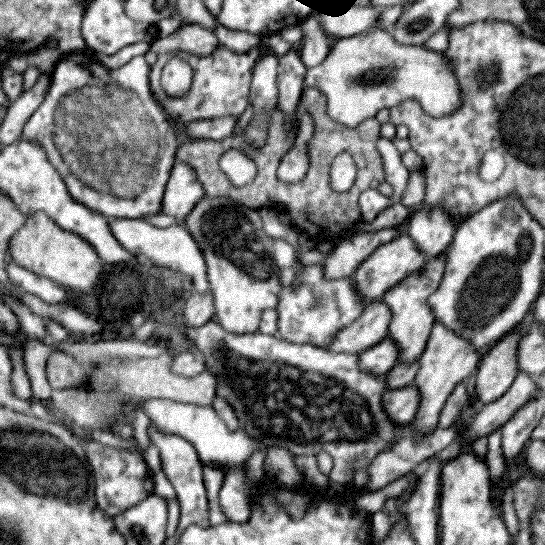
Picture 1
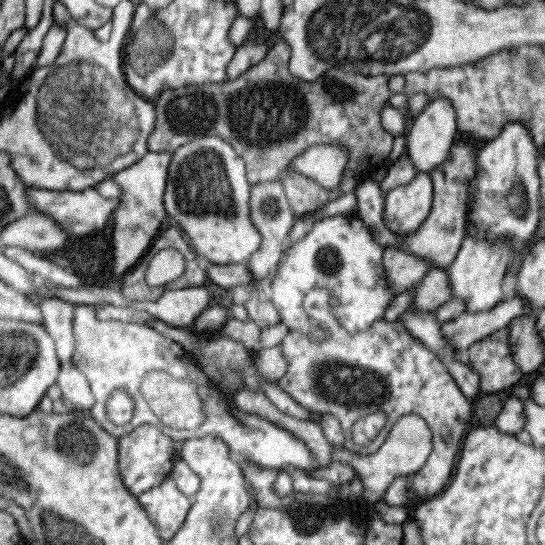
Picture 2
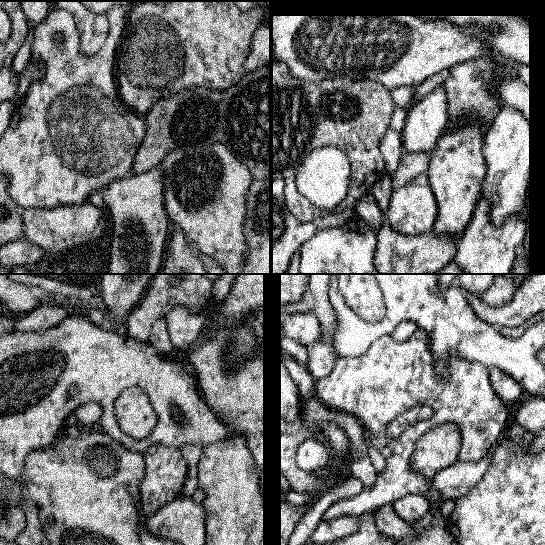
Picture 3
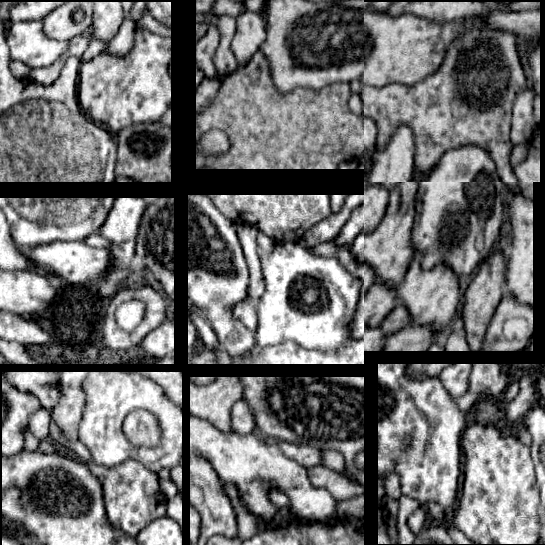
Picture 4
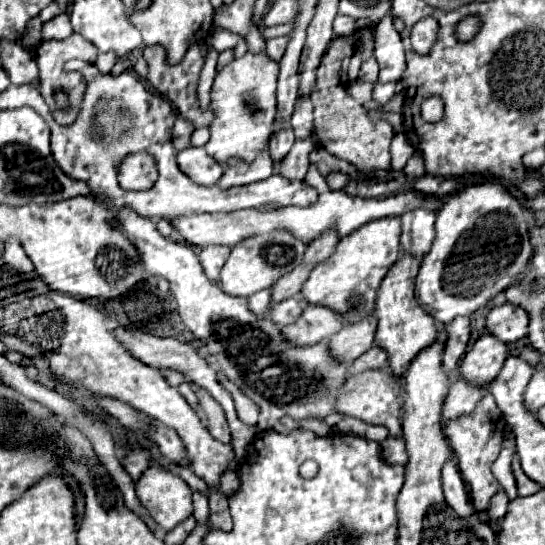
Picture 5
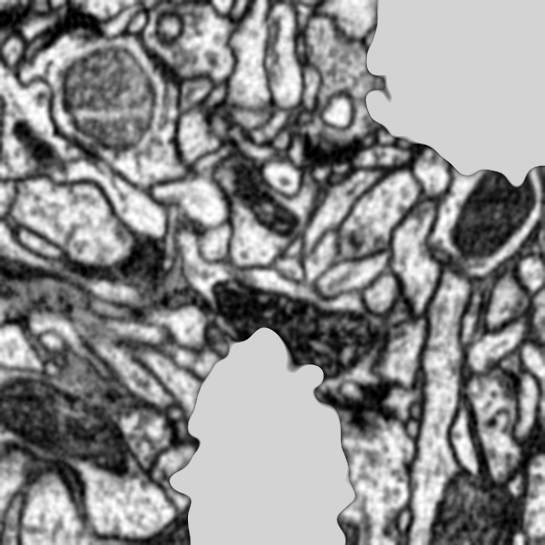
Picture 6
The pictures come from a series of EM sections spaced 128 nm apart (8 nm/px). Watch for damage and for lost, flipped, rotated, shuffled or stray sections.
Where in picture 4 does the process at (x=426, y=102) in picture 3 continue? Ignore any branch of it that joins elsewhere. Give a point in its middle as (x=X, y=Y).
(x=393, y=168)

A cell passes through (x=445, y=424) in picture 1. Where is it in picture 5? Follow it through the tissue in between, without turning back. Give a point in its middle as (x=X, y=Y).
(x=457, y=332)

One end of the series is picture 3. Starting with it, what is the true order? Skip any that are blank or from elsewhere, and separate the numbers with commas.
3, 2, 4, 1, 6, 5

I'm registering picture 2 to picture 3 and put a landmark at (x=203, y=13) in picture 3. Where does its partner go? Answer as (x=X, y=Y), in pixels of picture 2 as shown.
(x=206, y=4)

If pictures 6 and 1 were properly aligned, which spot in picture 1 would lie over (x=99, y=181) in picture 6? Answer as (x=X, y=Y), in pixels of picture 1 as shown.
(x=94, y=223)

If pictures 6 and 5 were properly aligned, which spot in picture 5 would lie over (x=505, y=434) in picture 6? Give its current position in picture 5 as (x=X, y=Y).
(x=489, y=471)

